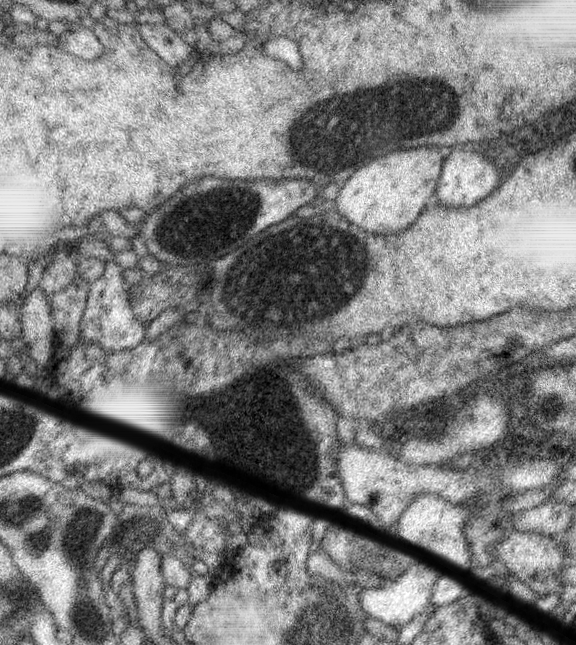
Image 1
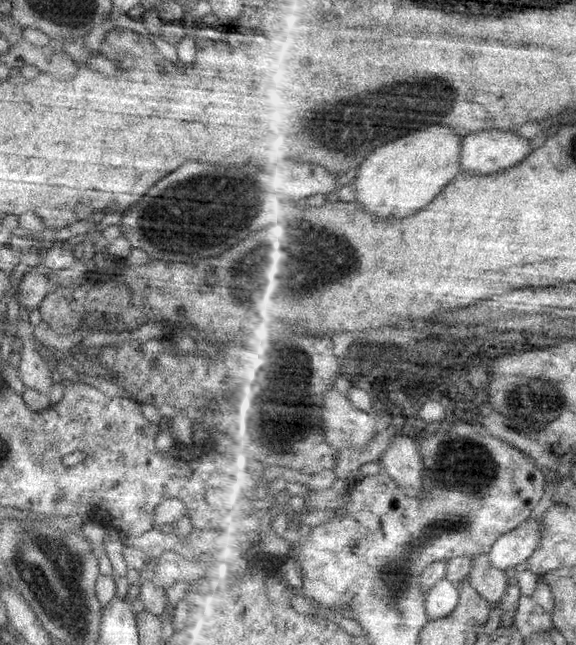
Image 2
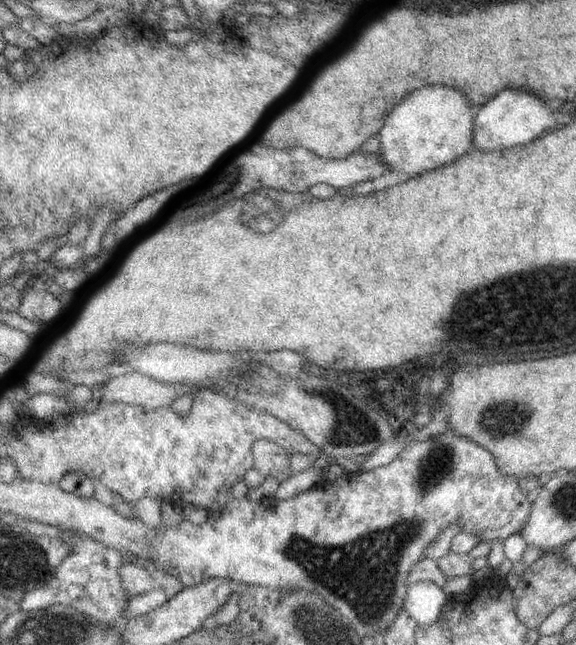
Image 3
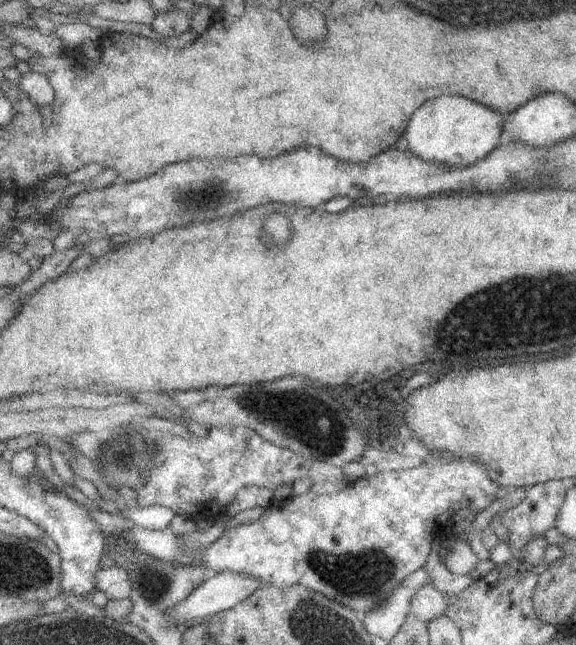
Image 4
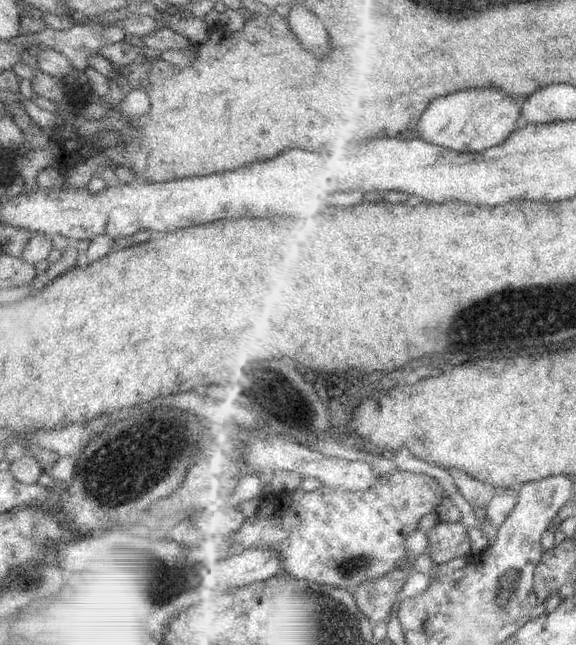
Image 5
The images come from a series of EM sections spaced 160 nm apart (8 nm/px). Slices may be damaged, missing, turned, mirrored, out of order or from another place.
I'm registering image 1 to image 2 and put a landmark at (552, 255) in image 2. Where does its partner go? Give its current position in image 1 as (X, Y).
(541, 283)

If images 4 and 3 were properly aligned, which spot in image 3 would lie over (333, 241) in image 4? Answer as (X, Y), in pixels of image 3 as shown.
(324, 226)

